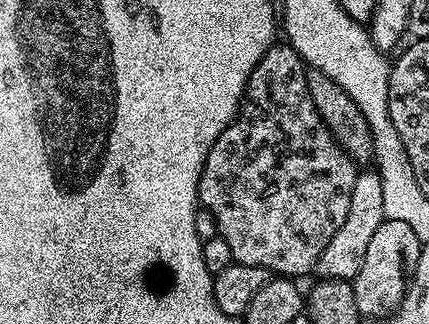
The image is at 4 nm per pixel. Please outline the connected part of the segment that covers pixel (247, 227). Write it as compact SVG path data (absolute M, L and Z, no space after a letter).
M276 42L266 50L266 54L258 62L258 66L254 66L244 91L244 102L240 106L236 119L221 134L218 142L214 142L214 146L206 158L204 169L200 175L199 203L214 218L216 234L224 239L226 246L230 246L230 254L235 263L242 266L263 268L265 273L275 274L280 278L297 278L296 276L304 276L308 271L311 273L315 269L318 258L322 258L322 250L326 250L326 246L330 246L330 238L334 238L334 234L338 234L342 222L346 222L346 210L350 210L350 194L354 190L357 175L357 165L340 149L335 138L328 133L327 126L320 121L320 115L306 86L306 65L304 61L293 50L291 44Z

